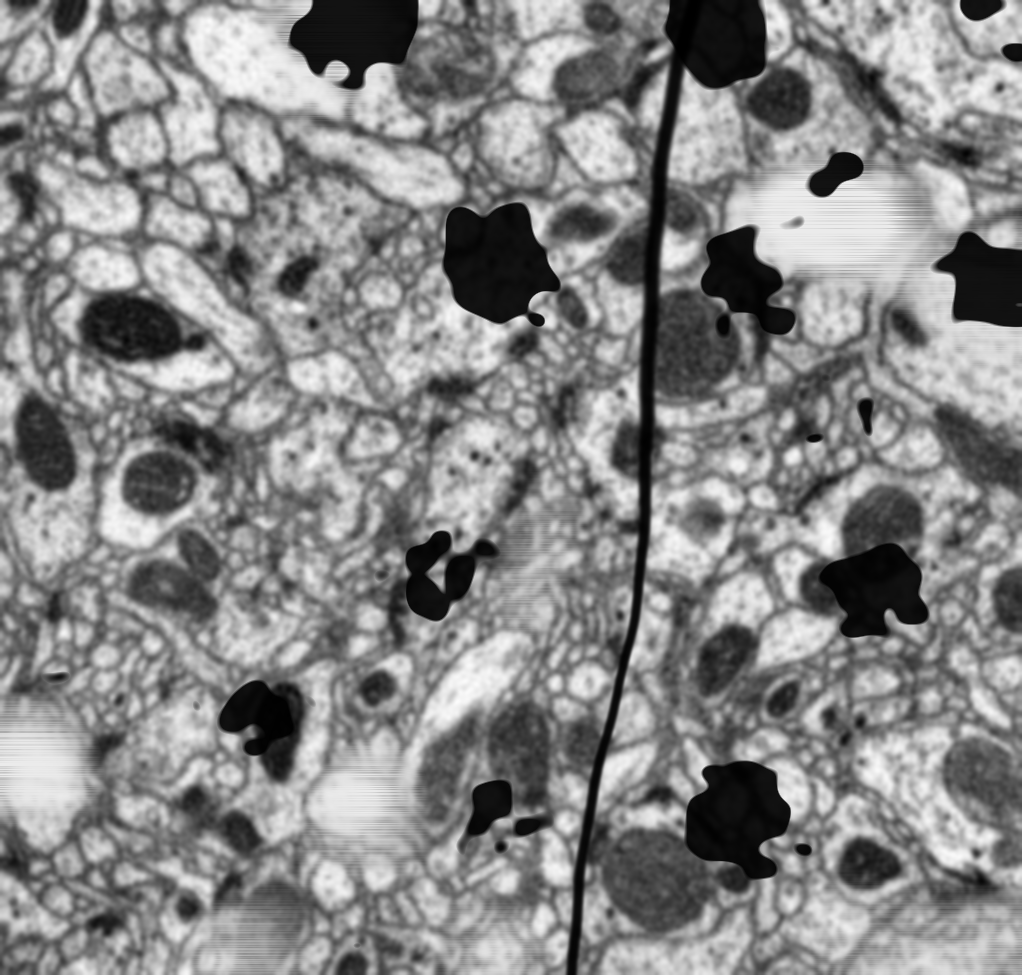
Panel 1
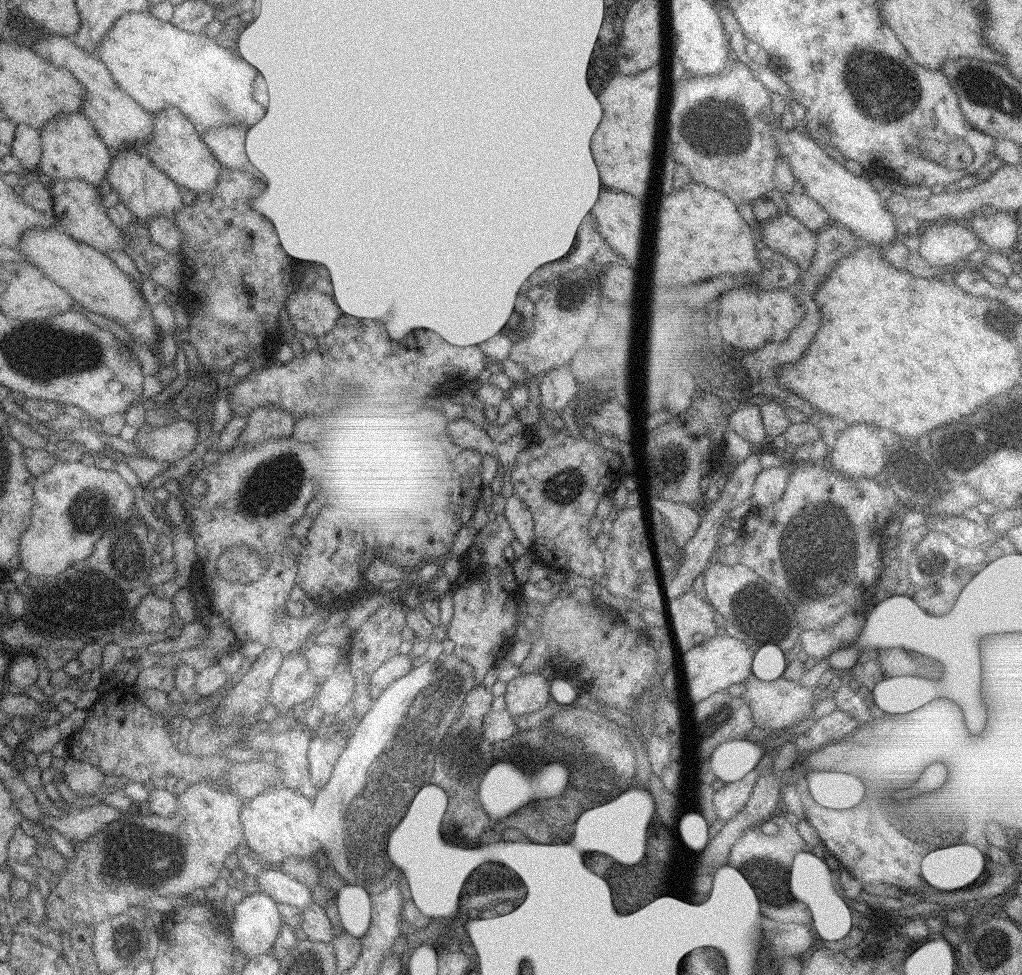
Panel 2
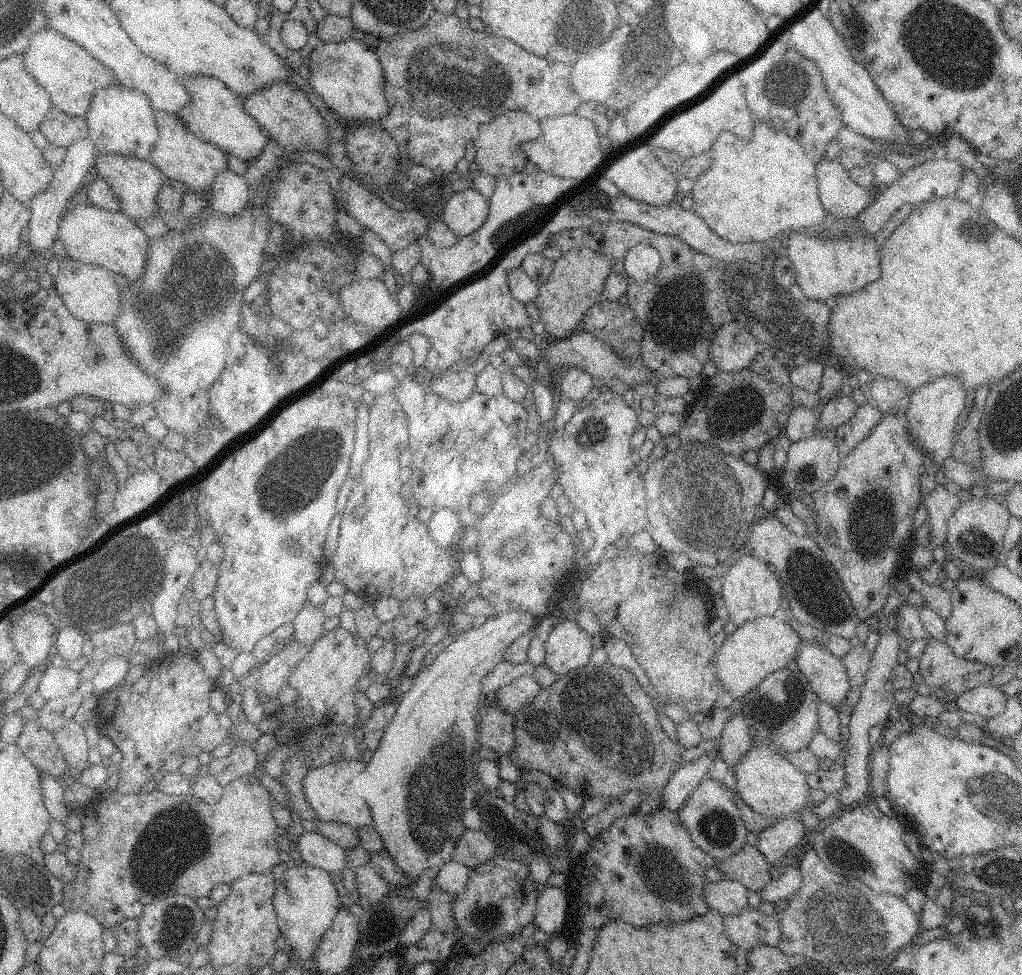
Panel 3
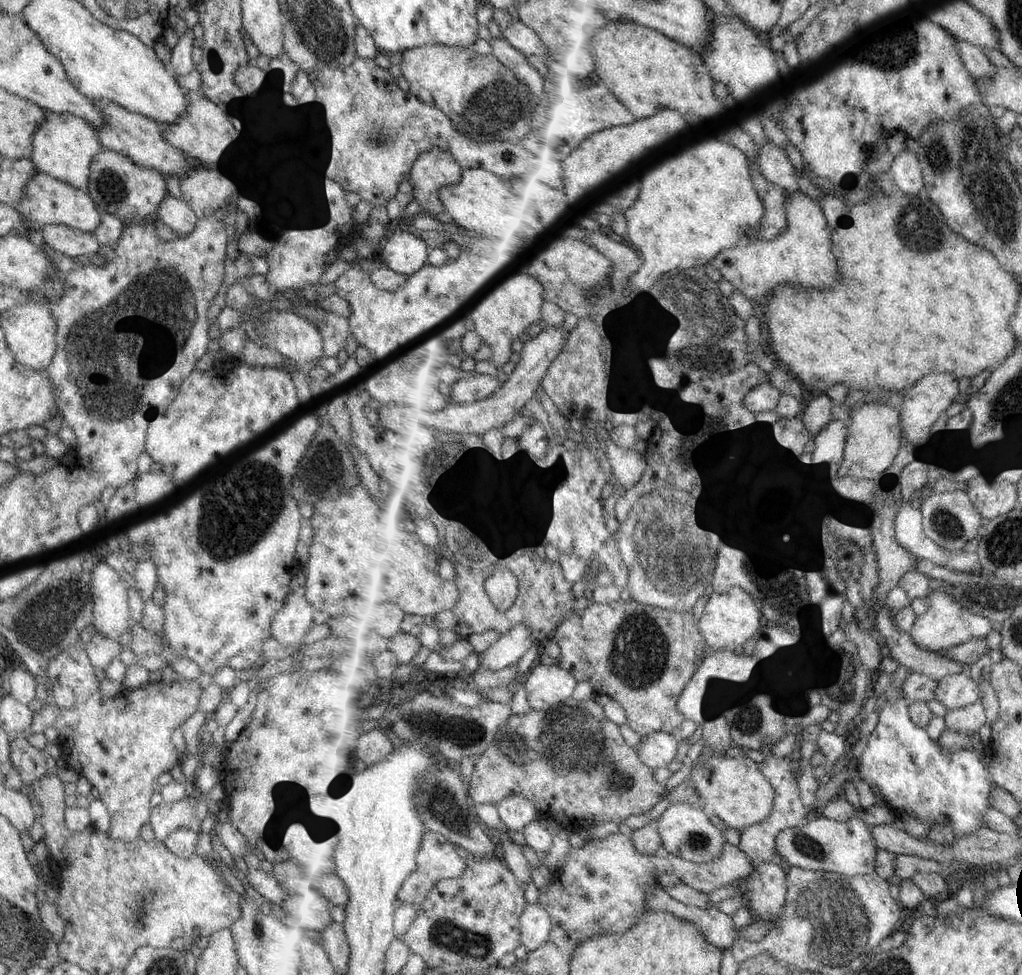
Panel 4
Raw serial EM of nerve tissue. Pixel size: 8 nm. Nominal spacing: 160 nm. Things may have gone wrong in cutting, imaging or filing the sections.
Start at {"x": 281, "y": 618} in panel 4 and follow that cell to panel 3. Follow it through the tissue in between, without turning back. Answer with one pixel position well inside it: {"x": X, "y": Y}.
{"x": 309, "y": 628}

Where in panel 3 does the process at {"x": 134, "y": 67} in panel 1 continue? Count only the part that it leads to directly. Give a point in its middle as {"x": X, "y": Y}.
{"x": 73, "y": 74}

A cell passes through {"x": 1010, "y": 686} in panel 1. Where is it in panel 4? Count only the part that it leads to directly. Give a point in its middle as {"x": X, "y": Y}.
{"x": 955, "y": 691}

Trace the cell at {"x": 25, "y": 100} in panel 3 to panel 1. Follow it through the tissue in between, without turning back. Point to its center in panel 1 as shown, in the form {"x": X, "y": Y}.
{"x": 33, "y": 62}

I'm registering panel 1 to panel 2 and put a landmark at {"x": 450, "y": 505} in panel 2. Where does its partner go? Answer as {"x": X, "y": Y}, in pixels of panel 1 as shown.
{"x": 507, "y": 484}

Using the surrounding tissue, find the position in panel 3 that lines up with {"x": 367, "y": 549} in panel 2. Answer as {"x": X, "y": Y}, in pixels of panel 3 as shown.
{"x": 400, "y": 522}

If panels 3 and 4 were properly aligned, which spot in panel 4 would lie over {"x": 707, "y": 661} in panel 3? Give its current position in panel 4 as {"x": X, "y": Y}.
{"x": 685, "y": 695}

